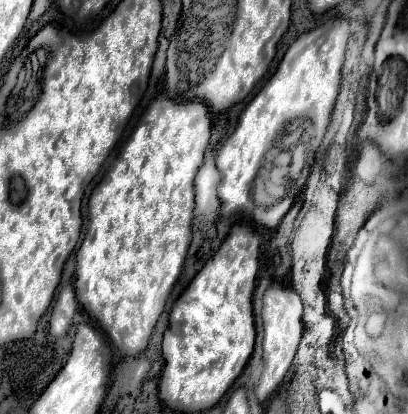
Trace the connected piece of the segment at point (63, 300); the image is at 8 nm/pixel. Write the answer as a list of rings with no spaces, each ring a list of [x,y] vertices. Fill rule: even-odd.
[[[68,282],[58,292],[56,304],[54,304],[52,314],[50,314],[50,334],[52,336],[56,336],[56,338],[66,336],[76,308],[78,308],[78,304],[76,304],[76,298],[74,298],[74,288],[72,288],[72,282]]]

